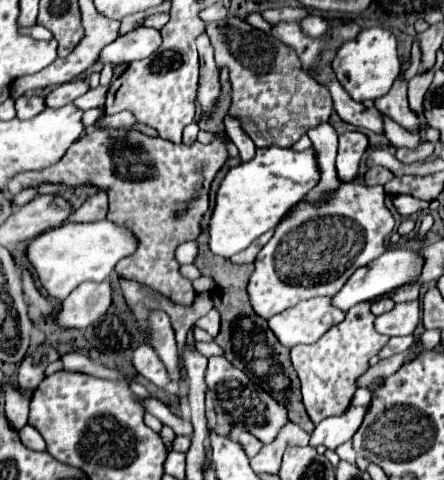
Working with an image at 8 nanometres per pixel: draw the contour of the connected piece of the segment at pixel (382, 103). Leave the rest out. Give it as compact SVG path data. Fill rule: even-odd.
M401 78L395 80L395 86L389 90L387 96L375 100L375 106L379 108L379 112L383 112L385 116L389 116L391 120L395 120L399 126L403 126L409 132L415 132L415 130L419 132L419 130L425 128L425 124L419 118L419 114L415 114L409 108L407 86L405 86L405 82Z

